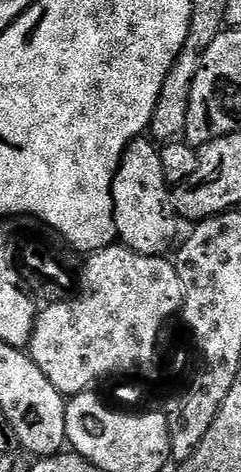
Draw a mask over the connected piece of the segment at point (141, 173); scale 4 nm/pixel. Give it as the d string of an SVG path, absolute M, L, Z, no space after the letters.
M133 140L124 150L112 182L112 202L117 239L125 247L145 256L166 256L169 248L175 247L179 239L180 220L172 203L172 185L164 178L164 162L160 162L159 145L153 140Z

